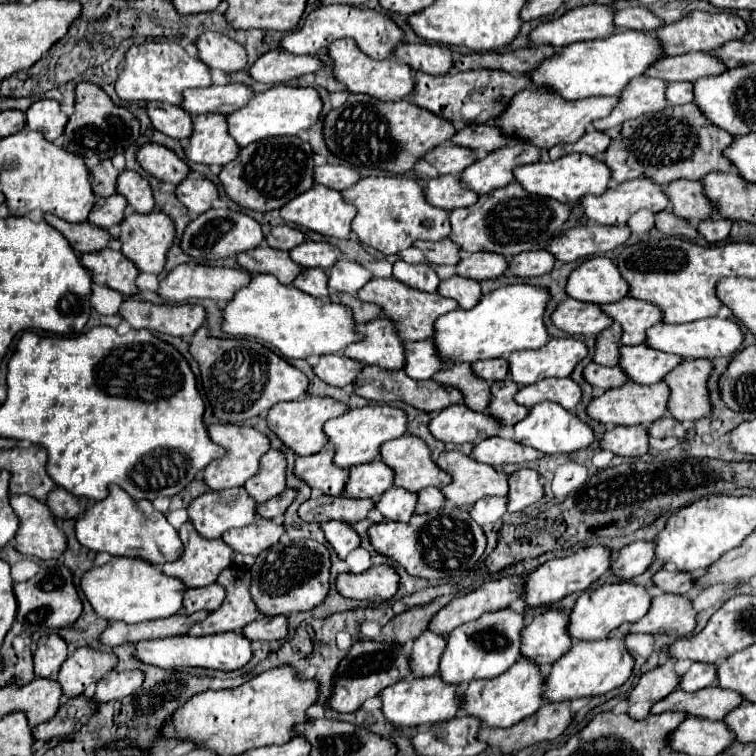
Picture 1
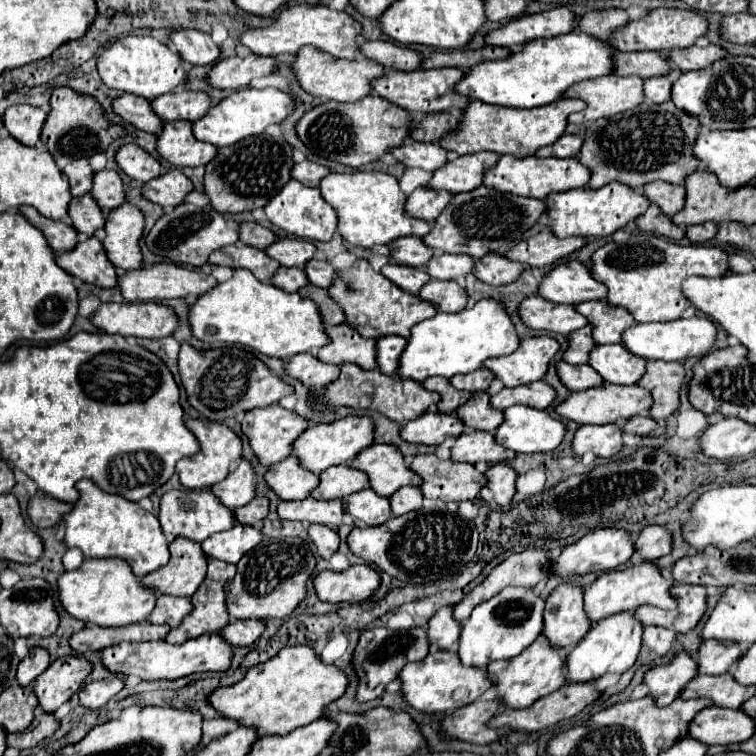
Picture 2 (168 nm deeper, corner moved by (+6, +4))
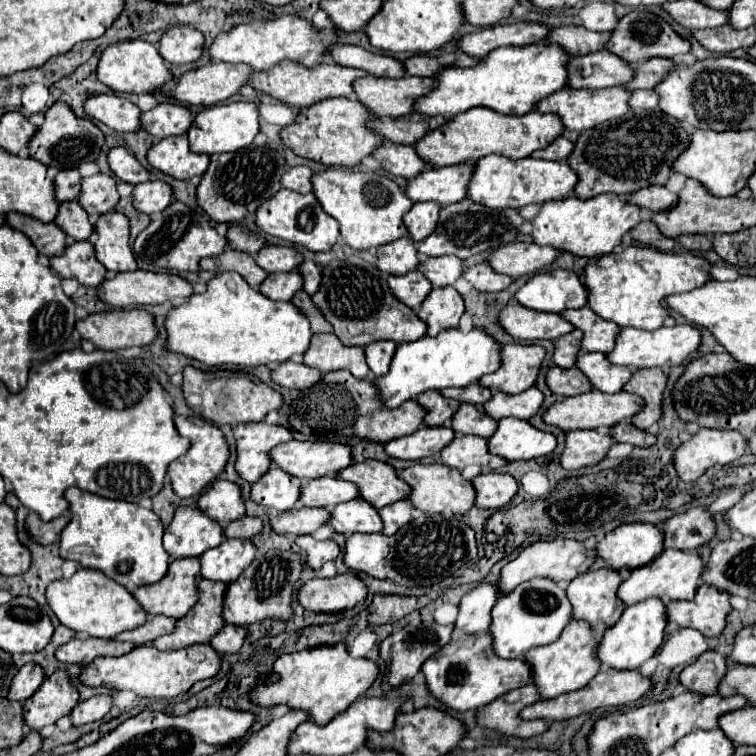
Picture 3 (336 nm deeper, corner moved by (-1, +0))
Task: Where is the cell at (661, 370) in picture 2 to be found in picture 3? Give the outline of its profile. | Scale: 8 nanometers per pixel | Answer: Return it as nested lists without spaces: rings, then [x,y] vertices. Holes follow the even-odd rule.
[[[638,369],[624,385],[624,391],[636,393],[646,401],[646,407],[632,419],[638,429],[650,429],[662,419],[662,399],[668,375],[660,369]]]

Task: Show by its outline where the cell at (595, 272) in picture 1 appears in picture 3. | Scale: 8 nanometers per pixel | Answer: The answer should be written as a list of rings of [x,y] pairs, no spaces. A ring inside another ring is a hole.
[[[554,269],[548,273],[536,273],[516,293],[516,301],[520,305],[526,305],[528,309],[562,313],[562,309],[554,307],[568,307],[568,309],[584,307],[588,301],[588,289],[578,279],[576,273],[566,269]]]

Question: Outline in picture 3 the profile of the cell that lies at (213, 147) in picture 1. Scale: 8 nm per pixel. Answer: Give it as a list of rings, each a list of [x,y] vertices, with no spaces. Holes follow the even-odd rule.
[[[186,135],[182,137],[166,137],[152,145],[148,151],[148,163],[154,169],[160,169],[176,179],[192,179],[194,175],[206,173],[206,165],[210,165],[210,157],[204,153],[190,153],[190,145]]]

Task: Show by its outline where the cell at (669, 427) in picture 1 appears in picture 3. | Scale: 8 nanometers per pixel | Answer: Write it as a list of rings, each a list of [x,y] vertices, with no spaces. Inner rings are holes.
[[[622,421],[622,425],[614,425],[610,429],[610,435],[618,443],[632,443],[636,447],[650,447],[650,445],[656,443],[656,435],[634,427],[630,421]]]

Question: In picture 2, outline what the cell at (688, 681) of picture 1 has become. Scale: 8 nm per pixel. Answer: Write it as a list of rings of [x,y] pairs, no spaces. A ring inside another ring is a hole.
[[[703,641],[699,649],[699,673],[723,675],[743,657],[741,645],[727,645],[721,641]]]

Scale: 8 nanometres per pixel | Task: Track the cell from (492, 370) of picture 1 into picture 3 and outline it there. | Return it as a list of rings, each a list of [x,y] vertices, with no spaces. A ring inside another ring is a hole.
[[[478,383],[466,385],[462,389],[442,389],[440,393],[444,397],[448,397],[448,399],[456,399],[460,403],[474,403],[474,405],[484,405],[492,397],[490,389],[486,389],[486,387],[478,385]]]

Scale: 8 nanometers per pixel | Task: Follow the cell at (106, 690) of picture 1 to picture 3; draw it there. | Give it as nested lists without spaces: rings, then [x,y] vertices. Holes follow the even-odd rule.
[[[96,695],[90,697],[86,701],[80,701],[72,713],[72,725],[84,725],[84,723],[92,723],[92,721],[100,721],[108,711],[112,709],[112,697],[110,695]]]

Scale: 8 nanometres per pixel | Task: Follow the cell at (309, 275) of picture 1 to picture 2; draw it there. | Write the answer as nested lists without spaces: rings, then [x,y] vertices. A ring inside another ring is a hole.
[[[279,267],[277,273],[271,277],[271,285],[287,293],[295,293],[303,285],[307,285],[307,277],[303,277],[303,269],[299,267]]]

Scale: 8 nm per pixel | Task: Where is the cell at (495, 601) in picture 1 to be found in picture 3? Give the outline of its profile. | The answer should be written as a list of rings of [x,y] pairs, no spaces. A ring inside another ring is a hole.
[[[570,539],[536,541],[536,543],[528,545],[514,561],[504,565],[504,569],[500,573],[500,581],[498,581],[500,595],[510,593],[514,587],[518,587],[520,583],[530,581],[534,577],[546,577],[546,579],[552,579],[552,581],[562,581],[562,579],[572,581],[576,575],[584,573],[594,559],[596,559],[594,551],[584,551],[584,547],[578,541],[570,541]]]

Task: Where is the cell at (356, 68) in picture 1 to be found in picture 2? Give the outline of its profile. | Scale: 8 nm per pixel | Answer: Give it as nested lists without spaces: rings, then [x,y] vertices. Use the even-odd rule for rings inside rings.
[[[301,47],[297,51],[295,61],[291,63],[291,71],[293,71],[297,83],[301,85],[301,89],[311,93],[313,97],[333,99],[333,101],[357,101],[357,99],[363,99],[365,95],[369,95],[371,77],[379,77],[379,73],[383,73],[383,67],[375,65],[375,61],[367,61],[365,57],[347,61],[347,59],[327,57],[325,53],[315,53],[313,49]]]

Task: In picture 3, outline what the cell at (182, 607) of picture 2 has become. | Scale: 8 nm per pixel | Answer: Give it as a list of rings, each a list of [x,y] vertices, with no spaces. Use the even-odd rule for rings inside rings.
[[[154,615],[144,625],[136,627],[132,631],[124,631],[124,633],[120,633],[114,639],[118,639],[118,641],[134,641],[136,645],[146,645],[146,643],[152,643],[154,639],[158,639],[162,635],[172,633],[174,631],[174,625],[176,625],[176,621],[172,617]]]

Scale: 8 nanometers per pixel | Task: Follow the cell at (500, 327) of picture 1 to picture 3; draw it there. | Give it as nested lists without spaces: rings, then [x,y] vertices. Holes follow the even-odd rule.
[[[474,327],[468,333],[460,329],[444,329],[442,333],[430,337],[424,335],[418,341],[402,343],[390,363],[388,375],[376,377],[374,383],[380,389],[380,399],[386,407],[400,407],[408,399],[416,399],[428,389],[444,387],[464,387],[476,383],[482,375],[494,373],[502,359],[502,345],[482,327]]]

